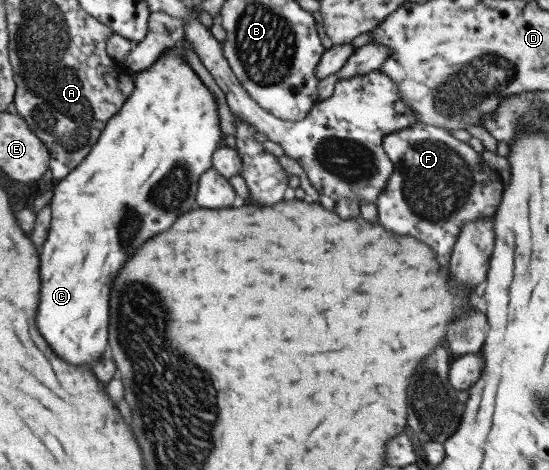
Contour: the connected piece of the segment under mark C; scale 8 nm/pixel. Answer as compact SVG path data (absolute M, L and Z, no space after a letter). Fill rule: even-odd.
M169 48L165 49L155 63L147 69L141 71L139 75L133 77L135 90L130 95L129 100L125 101L124 107L119 113L108 122L103 129L97 143L93 145L91 152L85 157L85 160L79 164L71 173L68 173L63 179L58 180L58 184L53 189L53 197L51 199L51 224L47 239L41 249L41 305L37 311L37 327L41 331L41 335L49 341L49 345L53 347L53 351L57 351L65 361L73 363L73 365L85 365L91 363L93 359L99 359L103 355L103 349L107 345L107 325L109 325L109 297L111 297L111 287L113 281L117 277L117 273L121 271L121 267L125 265L125 261L129 257L135 255L135 251L147 243L151 237L155 237L157 233L169 229L179 213L187 213L195 201L199 178L207 169L212 168L212 158L216 153L216 149L224 143L224 135L220 131L219 117L217 115L216 97L207 86L199 79L197 73L191 68L184 57L179 57L175 53L169 53ZM155 189L151 193L151 203L153 203L153 211L149 217L145 217L145 191Z

